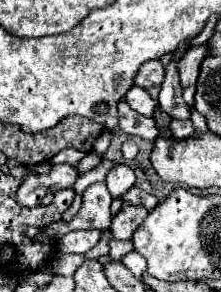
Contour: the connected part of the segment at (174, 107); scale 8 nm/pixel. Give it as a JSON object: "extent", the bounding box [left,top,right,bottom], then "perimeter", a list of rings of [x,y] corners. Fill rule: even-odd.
{"extent":[159,42,189,120],"perimeter":[[[189,42],[179,44],[179,48],[175,50],[175,60],[165,68],[165,80],[163,80],[161,92],[159,92],[161,110],[167,112],[171,118],[177,118],[177,120],[187,120],[189,118],[189,106],[181,98],[183,90],[179,86],[179,76],[177,76],[177,60],[185,54],[187,48],[189,48]]]}

